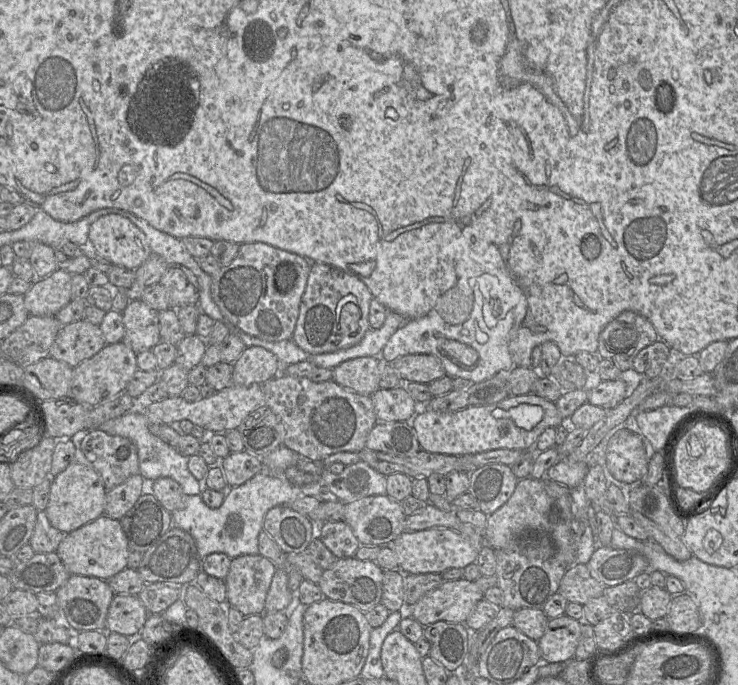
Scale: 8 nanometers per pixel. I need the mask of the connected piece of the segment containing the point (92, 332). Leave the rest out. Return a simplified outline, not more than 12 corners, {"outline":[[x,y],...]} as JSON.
{"outline":[[100,325],[61,327],[50,356],[75,368],[105,345]]}

